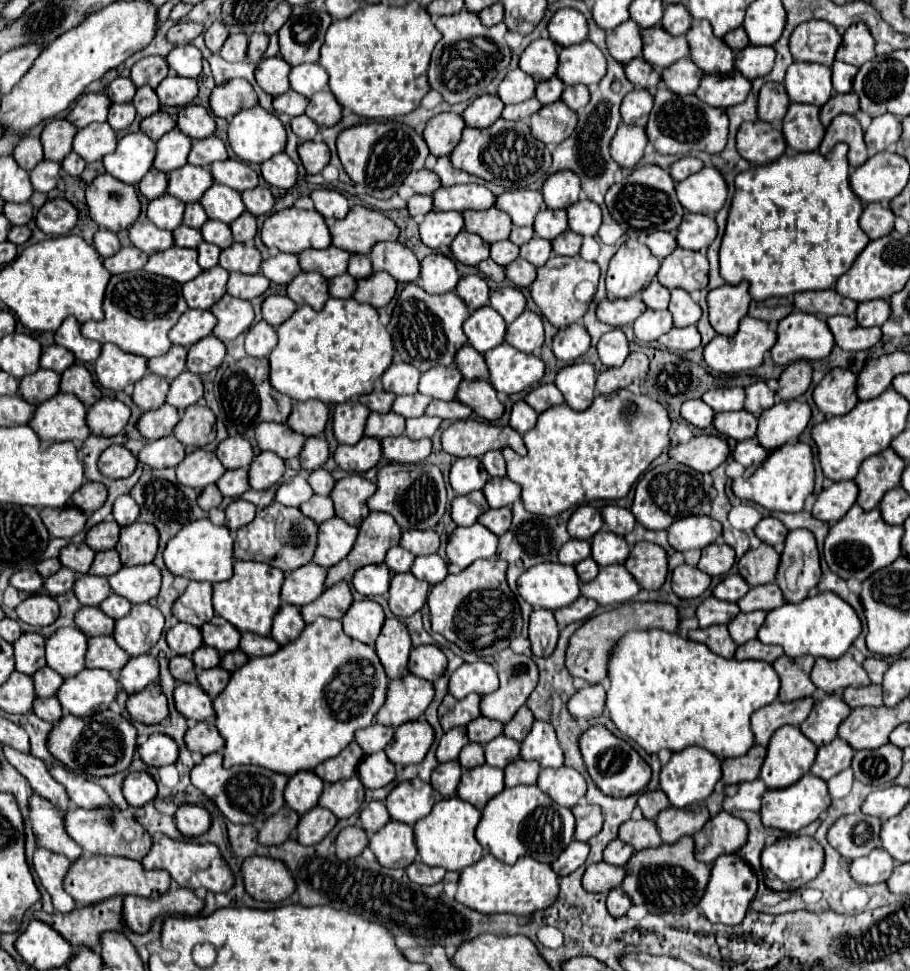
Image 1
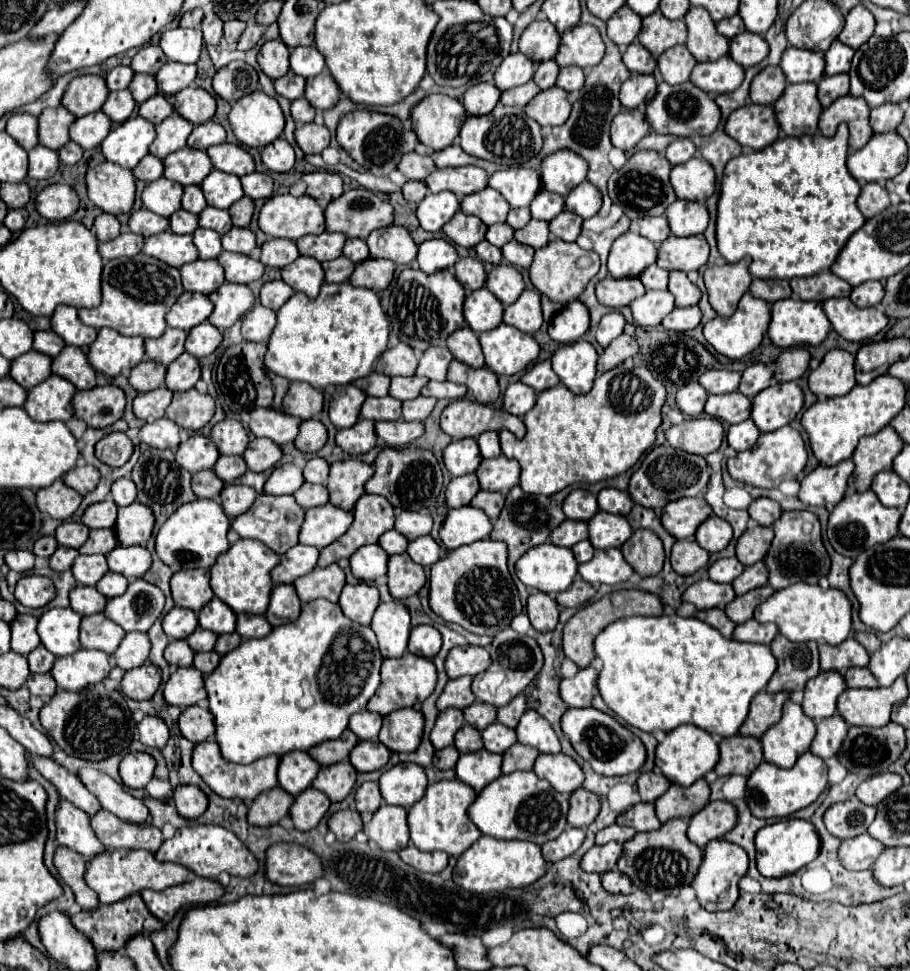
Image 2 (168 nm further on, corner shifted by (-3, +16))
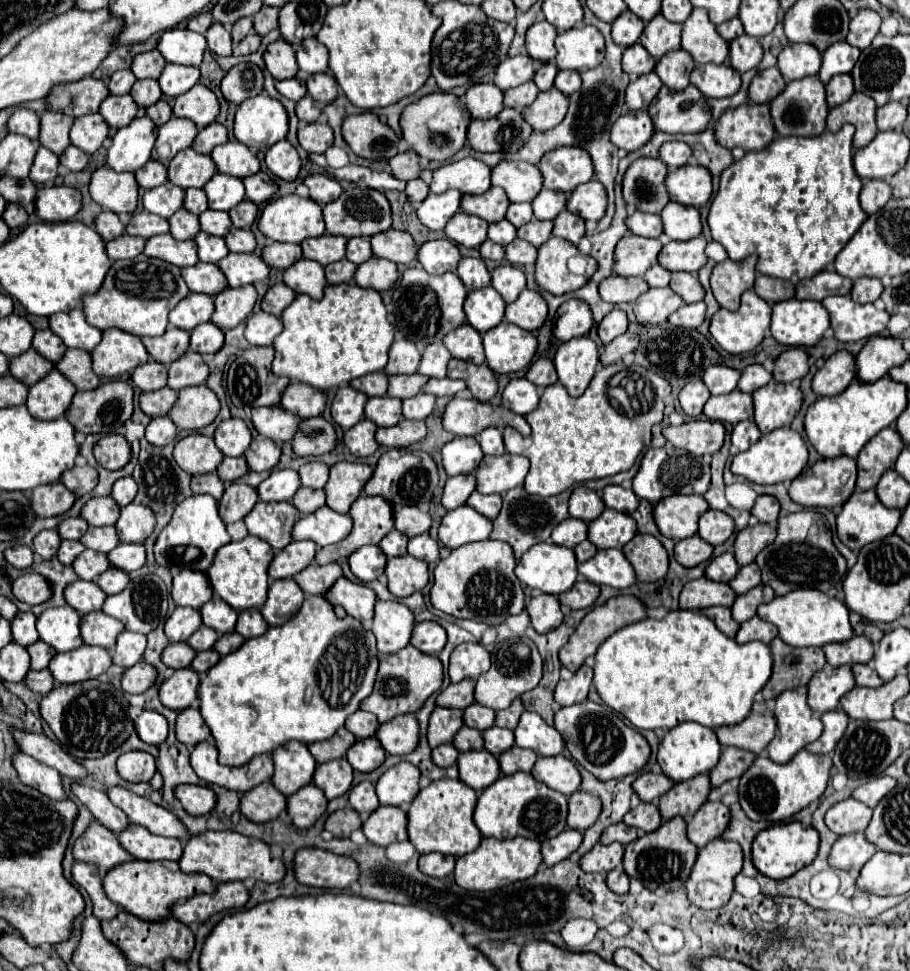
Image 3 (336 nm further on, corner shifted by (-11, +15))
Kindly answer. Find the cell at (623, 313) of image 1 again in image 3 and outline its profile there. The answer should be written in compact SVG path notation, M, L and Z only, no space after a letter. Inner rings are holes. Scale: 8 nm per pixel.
M611 275L611 277L603 279L599 285L599 293L601 293L603 301L613 303L613 305L633 303L647 289L649 289L649 285L645 283L643 277L619 277L619 275Z

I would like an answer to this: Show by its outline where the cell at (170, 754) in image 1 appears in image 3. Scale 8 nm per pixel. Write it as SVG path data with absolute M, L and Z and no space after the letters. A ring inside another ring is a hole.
M143 711L135 717L135 731L145 743L159 745L167 737L167 719L157 711Z

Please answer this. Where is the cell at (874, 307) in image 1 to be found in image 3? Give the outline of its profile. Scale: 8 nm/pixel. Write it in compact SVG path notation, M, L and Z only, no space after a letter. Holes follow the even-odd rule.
M859 279L853 283L853 289L851 289L851 299L855 303L873 303L879 299L879 295L883 293L883 285L879 279Z

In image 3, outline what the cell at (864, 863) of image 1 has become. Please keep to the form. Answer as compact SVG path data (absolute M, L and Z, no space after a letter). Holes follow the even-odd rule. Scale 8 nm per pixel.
M863 833L841 835L835 841L835 847L831 847L829 861L831 861L831 867L857 873L867 863L867 857L871 857L875 851L877 847L871 845Z

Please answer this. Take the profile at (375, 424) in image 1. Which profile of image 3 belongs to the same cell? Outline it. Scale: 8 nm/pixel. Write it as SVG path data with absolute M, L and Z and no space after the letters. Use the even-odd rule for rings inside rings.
M369 397L365 405L365 417L377 427L391 427L401 421L401 401L393 397Z

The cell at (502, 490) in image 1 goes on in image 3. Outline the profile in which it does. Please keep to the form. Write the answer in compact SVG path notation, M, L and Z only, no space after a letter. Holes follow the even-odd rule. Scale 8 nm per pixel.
M485 455L475 469L477 475L477 491L479 493L507 493L513 487L523 485L525 475L529 471L527 457L521 455Z

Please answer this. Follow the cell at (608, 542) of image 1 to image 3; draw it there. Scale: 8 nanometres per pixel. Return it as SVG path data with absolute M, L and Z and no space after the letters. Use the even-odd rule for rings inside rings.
M605 509L587 527L589 527L587 539L597 549L611 549L611 547L621 549L637 533L635 521L627 513L619 513L615 509Z

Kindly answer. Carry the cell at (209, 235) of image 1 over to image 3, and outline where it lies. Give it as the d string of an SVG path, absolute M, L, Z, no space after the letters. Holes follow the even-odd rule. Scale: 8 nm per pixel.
M207 209L199 215L199 223L201 223L201 231L209 235L219 235L219 237L225 237L231 229L231 219L225 211Z

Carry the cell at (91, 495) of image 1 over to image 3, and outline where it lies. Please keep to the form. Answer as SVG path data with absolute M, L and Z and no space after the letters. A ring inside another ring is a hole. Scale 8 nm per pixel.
M89 465L85 467L73 467L67 473L63 473L63 477L59 479L71 493L75 493L75 497L81 497L85 493L91 493L93 487L97 485L97 471Z

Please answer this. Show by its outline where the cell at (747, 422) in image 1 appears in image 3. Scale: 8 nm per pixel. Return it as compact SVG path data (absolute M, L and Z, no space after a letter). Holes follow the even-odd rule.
M733 391L731 395L717 395L717 397L709 397L709 401L705 403L703 415L707 419L713 421L727 421L727 423L739 423L743 419L751 419L753 417L753 401L749 393L741 393L741 391Z

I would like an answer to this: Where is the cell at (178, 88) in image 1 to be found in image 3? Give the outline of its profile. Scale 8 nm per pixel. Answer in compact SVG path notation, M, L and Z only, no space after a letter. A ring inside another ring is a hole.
M167 63L157 81L159 81L161 91L165 95L177 97L177 95L189 91L199 81L199 69L197 67L185 67L185 65Z

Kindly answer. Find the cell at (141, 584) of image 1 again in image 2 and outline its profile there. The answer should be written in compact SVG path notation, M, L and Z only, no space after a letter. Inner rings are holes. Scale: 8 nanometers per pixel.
M117 546L107 554L109 570L125 578L143 578L151 568L151 552L145 546Z

